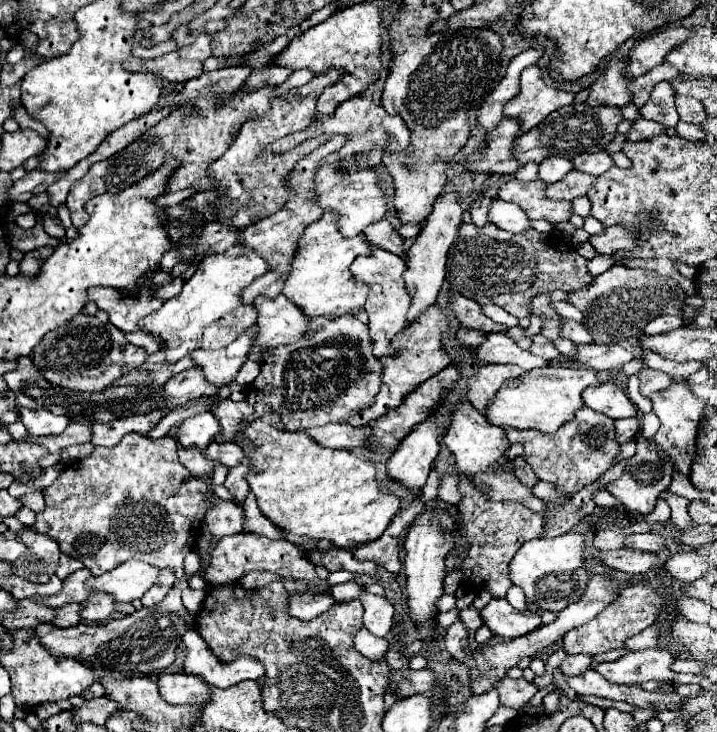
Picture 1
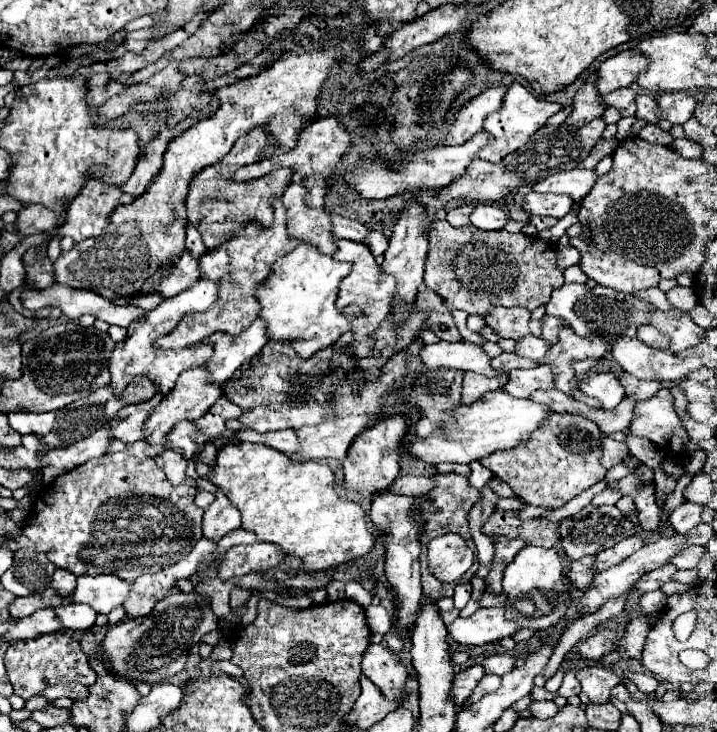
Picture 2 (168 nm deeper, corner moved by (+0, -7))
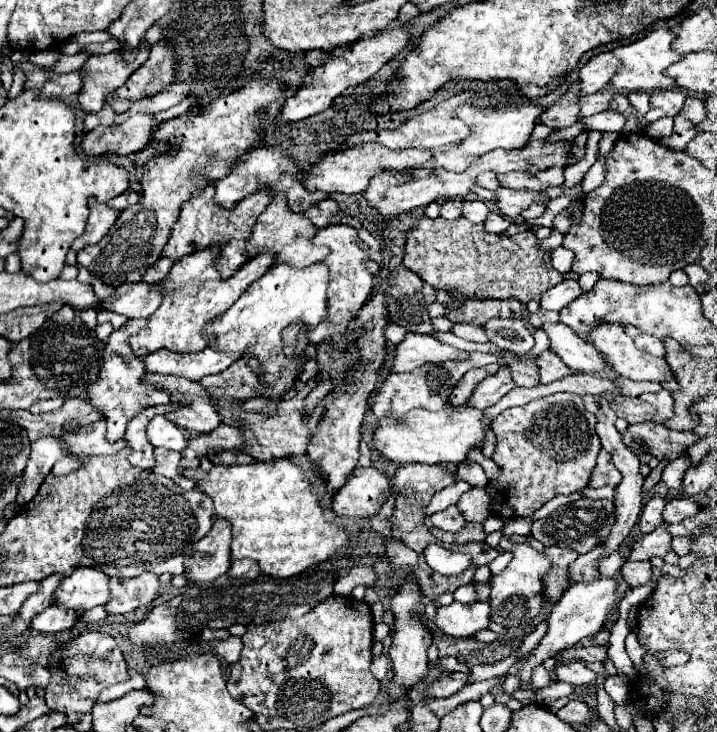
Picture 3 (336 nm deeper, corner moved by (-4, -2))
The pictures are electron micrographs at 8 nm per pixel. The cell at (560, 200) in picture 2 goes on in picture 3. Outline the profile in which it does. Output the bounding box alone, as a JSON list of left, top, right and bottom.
[497,188,539,218]

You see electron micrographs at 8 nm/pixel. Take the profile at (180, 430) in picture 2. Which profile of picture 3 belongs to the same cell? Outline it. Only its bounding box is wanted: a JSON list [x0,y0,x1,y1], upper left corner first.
[147,416,187,450]

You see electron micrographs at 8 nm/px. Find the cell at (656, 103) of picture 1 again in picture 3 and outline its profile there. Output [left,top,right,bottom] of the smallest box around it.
[627,92,649,114]

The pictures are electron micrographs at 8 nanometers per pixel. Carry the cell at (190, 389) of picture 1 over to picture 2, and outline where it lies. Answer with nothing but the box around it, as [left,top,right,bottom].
[105,395,161,443]

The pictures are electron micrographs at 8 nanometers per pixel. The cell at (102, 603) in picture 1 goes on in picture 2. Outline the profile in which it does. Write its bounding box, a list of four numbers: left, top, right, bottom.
[55,605,97,631]

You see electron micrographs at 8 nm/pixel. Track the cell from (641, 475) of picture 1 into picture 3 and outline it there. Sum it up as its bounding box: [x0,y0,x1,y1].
[637,496,665,534]

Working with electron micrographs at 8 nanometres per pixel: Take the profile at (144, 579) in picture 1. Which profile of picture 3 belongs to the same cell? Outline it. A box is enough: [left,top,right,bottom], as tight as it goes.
[55,568,111,610]

